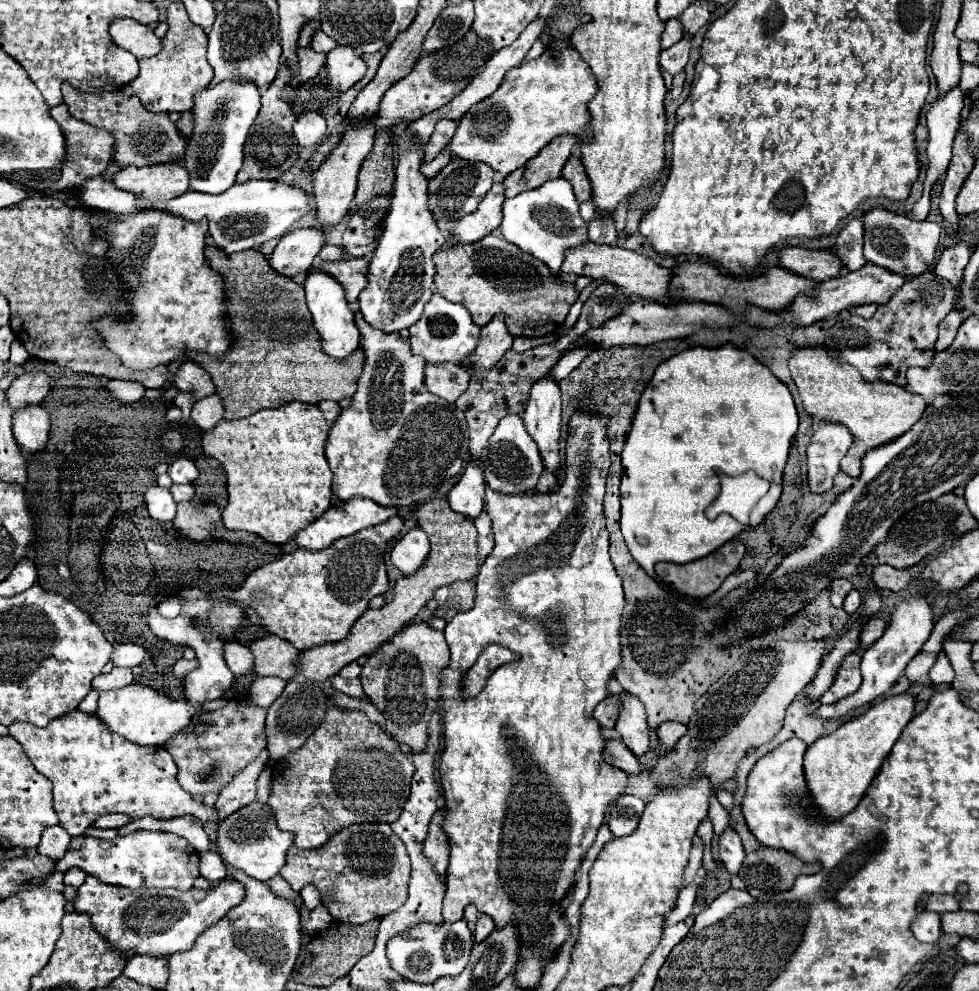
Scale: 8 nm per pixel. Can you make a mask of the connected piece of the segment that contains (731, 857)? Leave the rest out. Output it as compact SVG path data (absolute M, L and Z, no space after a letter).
M727 826L719 838L719 850L721 850L721 862L725 864L725 868L735 874L741 864L743 864L743 858L745 858L745 852L743 852L743 844L741 844L741 838L737 836L737 832Z

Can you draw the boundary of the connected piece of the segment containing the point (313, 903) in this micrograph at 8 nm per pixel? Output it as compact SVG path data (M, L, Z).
M313 884L305 886L299 894L301 894L301 898L303 898L303 902L305 902L305 908L307 908L307 910L313 910L313 908L317 908L317 906L321 904L319 890L317 890Z

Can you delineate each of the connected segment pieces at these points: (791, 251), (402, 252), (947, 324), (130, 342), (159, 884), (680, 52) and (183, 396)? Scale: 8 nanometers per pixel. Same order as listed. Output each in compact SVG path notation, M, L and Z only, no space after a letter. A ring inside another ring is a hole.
M785 248L779 254L781 264L813 282L825 282L829 278L835 278L841 274L843 264L833 252L823 250L805 250L805 248Z
M397 122L389 126L397 146L397 180L391 208L385 218L385 230L369 264L369 284L359 294L363 318L383 332L399 332L421 318L425 302L433 296L435 266L431 256L445 244L427 204L429 178L423 178L421 174L423 146L417 142L415 134L411 136L409 126L411 122Z
M951 310L951 312L939 322L939 336L937 336L937 342L935 342L935 350L937 350L937 352L943 350L943 348L947 348L947 346L953 342L955 332L957 332L957 328L961 326L961 322L963 322L963 316L961 316L959 310Z
M143 210L125 220L115 220L107 230L97 230L109 242L107 256L133 290L129 306L133 320L117 324L113 318L101 318L95 328L123 364L133 370L169 364L179 354L191 360L193 352L221 356L229 348L229 330L225 326L223 280L205 262L203 248L207 220L189 222L167 210Z
M137 830L127 836L117 836L113 840L99 840L99 838L87 838L85 844L75 850L67 852L59 864L55 866L55 872L51 874L49 880L33 880L33 884L43 884L53 890L61 890L63 884L63 874L69 868L81 868L87 874L107 882L107 884L117 884L117 886L127 886L127 888L177 888L177 890L189 890L199 876L199 854L191 844L177 834L171 832L147 832L147 830Z
M685 34L681 42L677 42L673 48L661 52L661 68L671 74L677 74L681 68L685 68L689 52L691 52L691 34Z
M179 392L179 394L175 396L173 404L181 408L181 412L183 412L183 418L187 420L187 418L189 418L189 412L191 412L191 406L195 404L195 398L193 398L193 394L191 394L191 392Z

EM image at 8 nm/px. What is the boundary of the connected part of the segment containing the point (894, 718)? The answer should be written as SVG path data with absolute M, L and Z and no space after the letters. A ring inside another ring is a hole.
M913 694L889 696L873 704L861 716L843 722L829 736L821 736L811 746L807 746L805 766L803 766L807 776L807 786L811 788L811 796L817 808L827 818L841 818L859 804L871 780L875 778L877 770L881 768L883 760L897 742L901 730L913 718L915 704L917 704L917 696Z

